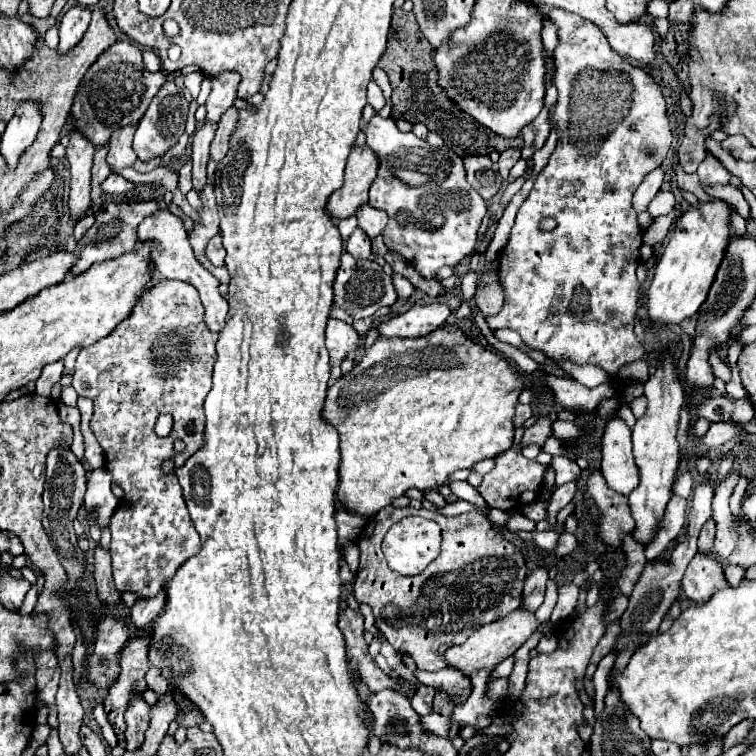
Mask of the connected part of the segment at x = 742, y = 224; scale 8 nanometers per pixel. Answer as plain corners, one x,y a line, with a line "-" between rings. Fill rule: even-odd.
732,206
732,214
730,215
730,229
733,233
740,237
747,236
746,220
744,220

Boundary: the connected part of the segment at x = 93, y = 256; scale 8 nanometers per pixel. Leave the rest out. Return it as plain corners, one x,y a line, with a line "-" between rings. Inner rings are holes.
98,146
96,154
94,154
94,166
92,166
92,204
96,210
96,222
94,226
84,234
84,238
76,244
74,254
78,254
78,262
72,268
70,276
82,274
86,268
90,268
94,262
106,260
106,258
116,258
118,254
124,254
126,250
134,250
138,246
138,236
136,236
136,228
138,224
150,216
154,210
160,210
156,206
154,200
150,202
102,202
100,194
100,182
104,182
104,178
108,178
110,166
106,166
106,146

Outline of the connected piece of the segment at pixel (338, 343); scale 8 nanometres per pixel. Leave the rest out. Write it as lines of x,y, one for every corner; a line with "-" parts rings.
328,320
328,328
326,328
326,348
332,356
332,360
342,360
346,358
350,352
356,352
362,346
360,334
346,322

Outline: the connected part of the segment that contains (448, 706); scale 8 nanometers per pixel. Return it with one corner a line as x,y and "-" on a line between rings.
437,691
432,706
434,713
438,713
443,716
451,716
455,708
455,704
452,702
446,692
443,691

